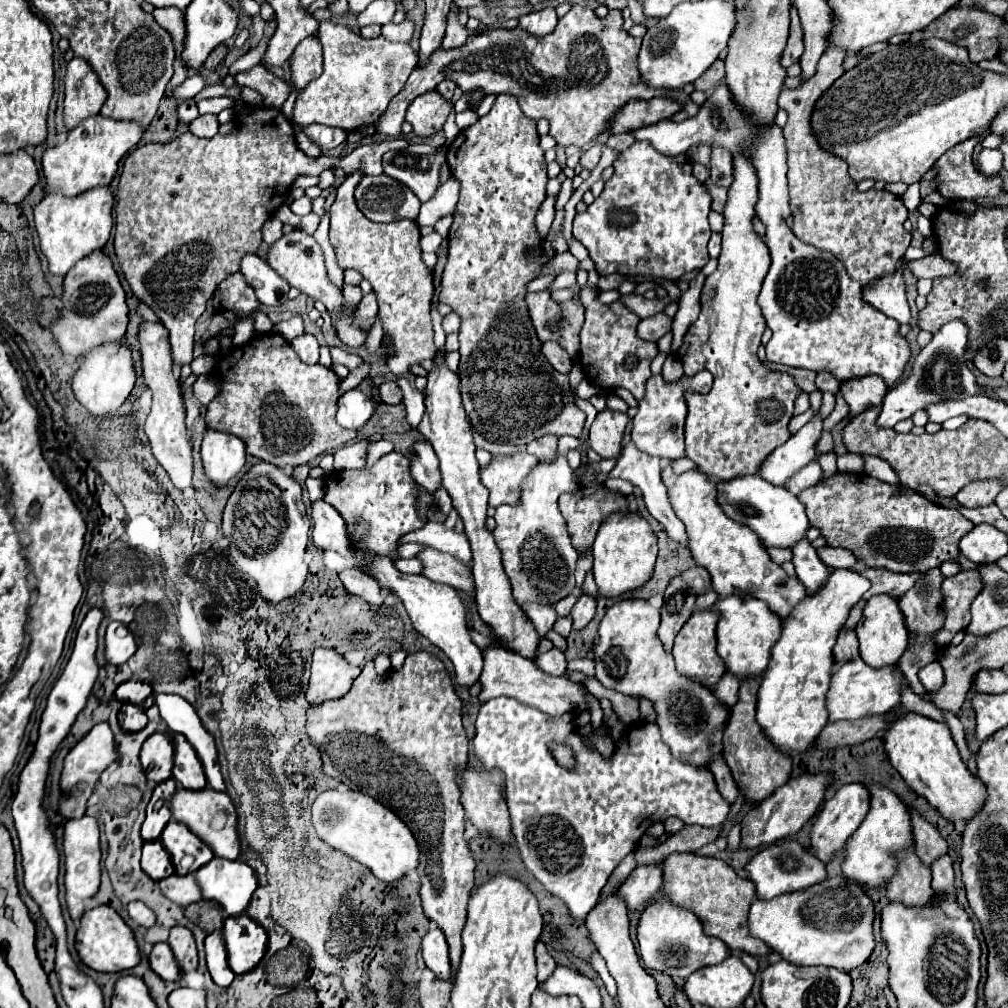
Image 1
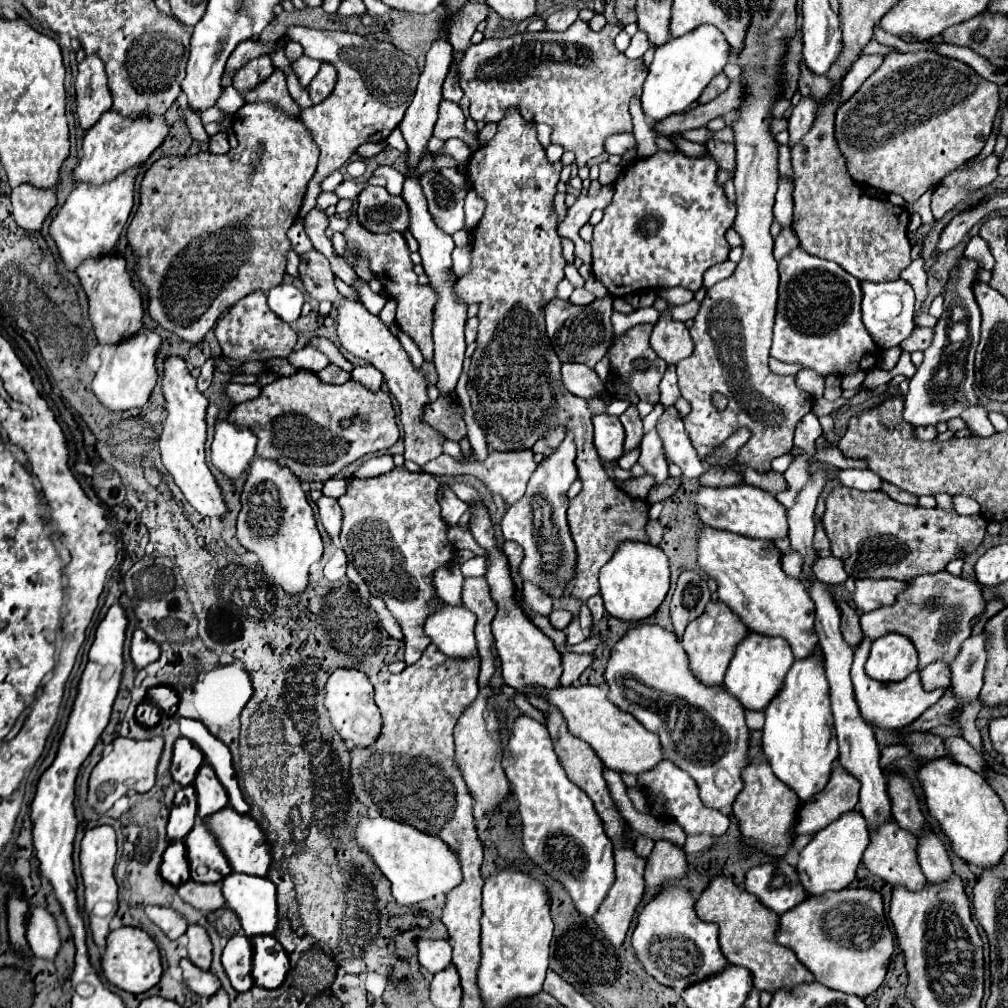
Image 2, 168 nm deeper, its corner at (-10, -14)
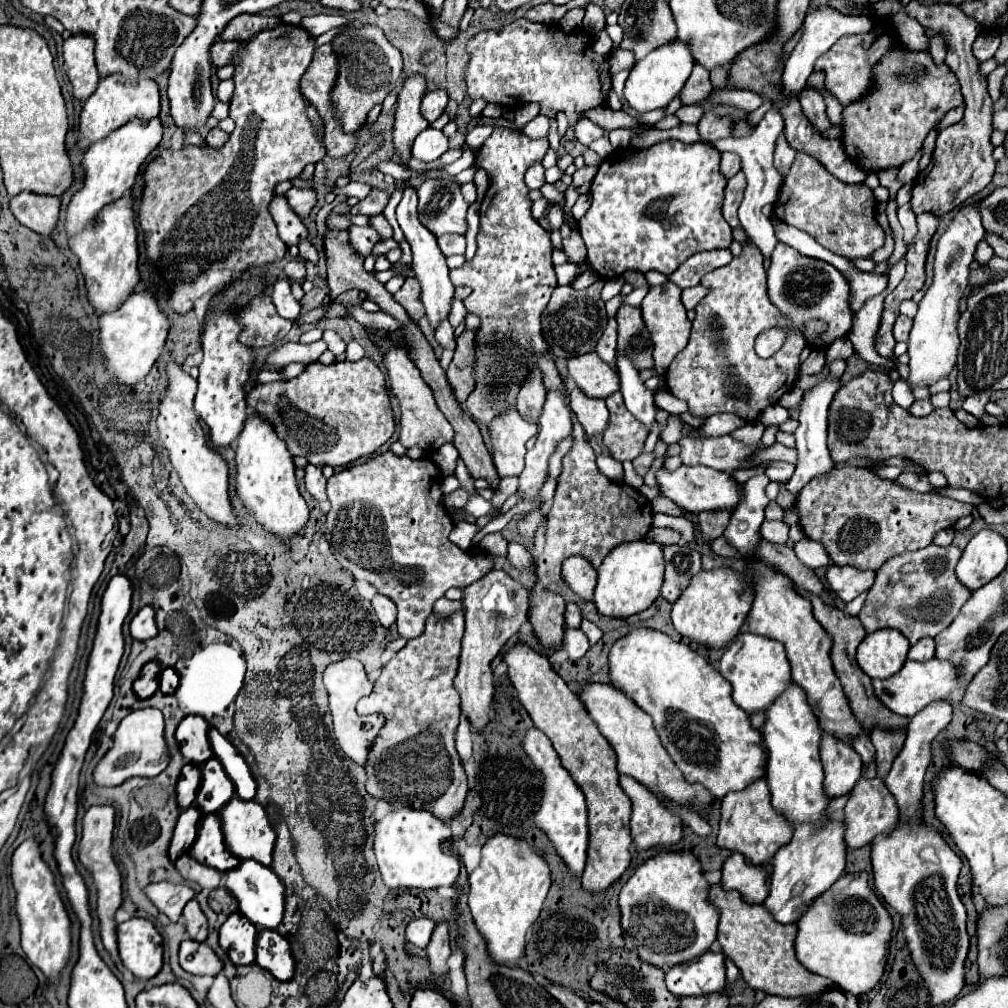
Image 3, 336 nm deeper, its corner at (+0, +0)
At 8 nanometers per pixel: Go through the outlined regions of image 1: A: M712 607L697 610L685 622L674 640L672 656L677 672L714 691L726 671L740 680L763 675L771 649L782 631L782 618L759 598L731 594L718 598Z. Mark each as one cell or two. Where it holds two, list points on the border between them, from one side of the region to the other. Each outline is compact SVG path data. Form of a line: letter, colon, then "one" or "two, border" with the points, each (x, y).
A: two, border (712, 606), (719, 617), (715, 625), (715, 649), (726, 670)

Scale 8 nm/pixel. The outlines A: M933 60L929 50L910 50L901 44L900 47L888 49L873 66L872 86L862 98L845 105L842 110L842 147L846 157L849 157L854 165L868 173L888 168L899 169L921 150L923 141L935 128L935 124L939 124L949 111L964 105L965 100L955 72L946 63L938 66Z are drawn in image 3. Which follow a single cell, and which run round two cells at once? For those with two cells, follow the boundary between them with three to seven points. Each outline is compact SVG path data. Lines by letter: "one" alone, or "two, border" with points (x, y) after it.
A: one

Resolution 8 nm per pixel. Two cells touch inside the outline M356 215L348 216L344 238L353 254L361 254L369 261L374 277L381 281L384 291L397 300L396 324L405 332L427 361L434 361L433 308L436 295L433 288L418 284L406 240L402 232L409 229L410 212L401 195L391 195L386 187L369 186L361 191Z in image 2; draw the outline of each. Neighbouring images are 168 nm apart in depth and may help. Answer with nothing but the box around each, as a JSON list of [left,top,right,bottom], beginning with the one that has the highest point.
[[357,186,410,232],[344,215,436,361]]

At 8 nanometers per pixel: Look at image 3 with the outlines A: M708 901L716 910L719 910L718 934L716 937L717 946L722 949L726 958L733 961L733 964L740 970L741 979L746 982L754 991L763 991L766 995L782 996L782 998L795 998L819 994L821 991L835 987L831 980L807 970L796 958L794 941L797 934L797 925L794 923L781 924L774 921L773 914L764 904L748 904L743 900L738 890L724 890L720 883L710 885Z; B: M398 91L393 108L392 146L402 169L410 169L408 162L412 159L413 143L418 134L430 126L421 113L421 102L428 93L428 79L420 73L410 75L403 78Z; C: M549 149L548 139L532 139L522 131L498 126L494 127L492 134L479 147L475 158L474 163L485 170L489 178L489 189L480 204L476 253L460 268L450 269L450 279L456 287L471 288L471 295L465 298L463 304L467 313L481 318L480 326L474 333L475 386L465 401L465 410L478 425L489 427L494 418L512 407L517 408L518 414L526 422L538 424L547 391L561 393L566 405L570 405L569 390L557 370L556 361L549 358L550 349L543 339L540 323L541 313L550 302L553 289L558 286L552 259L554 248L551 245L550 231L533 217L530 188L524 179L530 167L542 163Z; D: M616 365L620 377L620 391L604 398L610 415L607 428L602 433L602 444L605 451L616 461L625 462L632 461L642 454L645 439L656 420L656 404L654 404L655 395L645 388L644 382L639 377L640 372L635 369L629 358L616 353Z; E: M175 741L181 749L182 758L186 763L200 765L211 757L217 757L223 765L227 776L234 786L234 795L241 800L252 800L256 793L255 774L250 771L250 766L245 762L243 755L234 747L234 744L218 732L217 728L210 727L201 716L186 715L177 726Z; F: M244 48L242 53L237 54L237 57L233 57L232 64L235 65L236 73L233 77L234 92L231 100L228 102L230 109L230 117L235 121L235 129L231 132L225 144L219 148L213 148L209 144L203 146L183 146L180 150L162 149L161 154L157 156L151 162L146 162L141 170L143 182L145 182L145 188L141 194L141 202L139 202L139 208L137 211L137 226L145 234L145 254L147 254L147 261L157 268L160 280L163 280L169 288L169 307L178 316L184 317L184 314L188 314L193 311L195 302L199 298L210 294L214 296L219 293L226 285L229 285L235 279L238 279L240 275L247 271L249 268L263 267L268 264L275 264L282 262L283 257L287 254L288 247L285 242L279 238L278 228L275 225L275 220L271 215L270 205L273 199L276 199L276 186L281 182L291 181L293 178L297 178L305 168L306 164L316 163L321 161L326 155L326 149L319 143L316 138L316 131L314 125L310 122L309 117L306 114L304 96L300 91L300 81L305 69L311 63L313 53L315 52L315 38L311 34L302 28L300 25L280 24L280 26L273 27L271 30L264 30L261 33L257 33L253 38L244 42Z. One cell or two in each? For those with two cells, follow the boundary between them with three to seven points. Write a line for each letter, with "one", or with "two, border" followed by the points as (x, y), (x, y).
A: one
B: one
C: two, border (546, 391), (540, 374), (534, 369), (518, 391), (516, 406)
D: two, border (620, 390), (625, 408), (645, 428), (647, 433)
E: two, border (210, 727), (207, 730), (207, 736), (214, 756)
F: one

